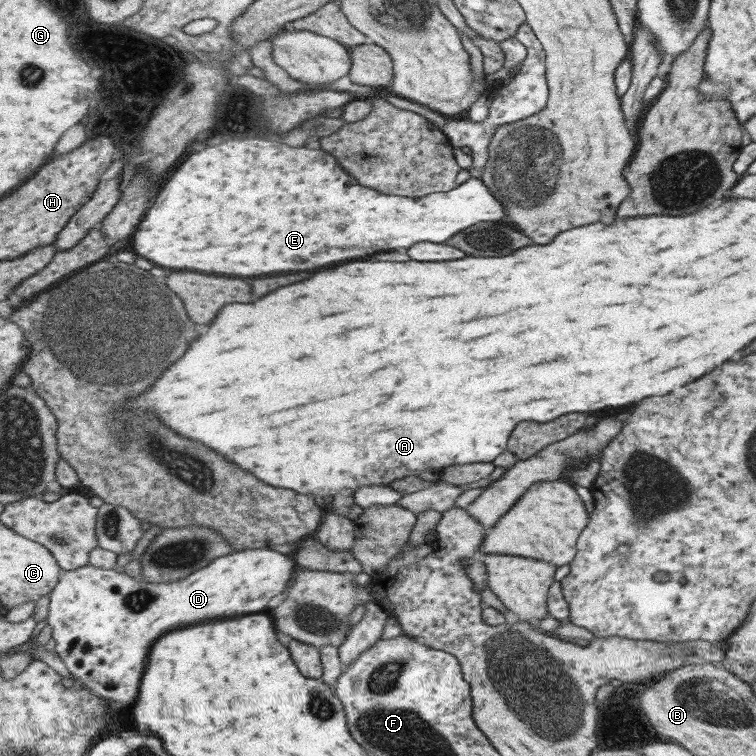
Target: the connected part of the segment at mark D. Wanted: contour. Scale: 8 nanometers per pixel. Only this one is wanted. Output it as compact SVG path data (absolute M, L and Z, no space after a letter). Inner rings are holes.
M253 548L216 558L209 566L185 579L164 583L145 581L141 576L128 576L95 565L63 571L57 586L49 594L47 623L56 642L55 652L68 672L81 679L89 689L116 706L131 709L139 698L151 648L161 636L215 618L261 613L269 606L271 598L289 590L299 566L293 554L282 554L270 548Z

